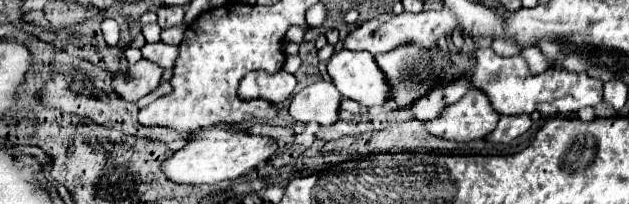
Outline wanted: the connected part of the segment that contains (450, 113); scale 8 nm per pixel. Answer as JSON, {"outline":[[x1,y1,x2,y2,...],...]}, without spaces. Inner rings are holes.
{"outline":[[469,89,457,103,445,107,439,117,425,123,433,137,447,141,475,141,489,135,499,121,489,99,479,89]]}

